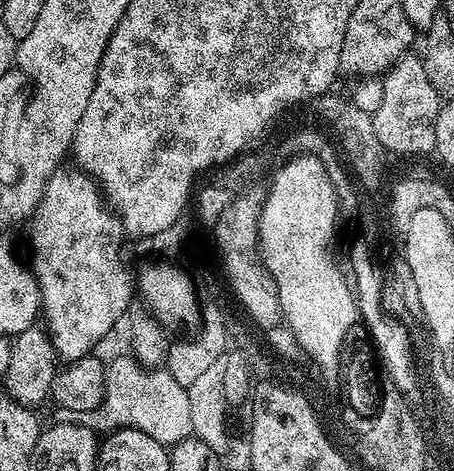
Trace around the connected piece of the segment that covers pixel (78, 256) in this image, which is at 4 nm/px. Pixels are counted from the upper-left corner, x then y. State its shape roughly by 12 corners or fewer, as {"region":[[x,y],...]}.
{"region":[[57,169],[30,269],[57,359],[89,357],[134,302],[124,225]]}

